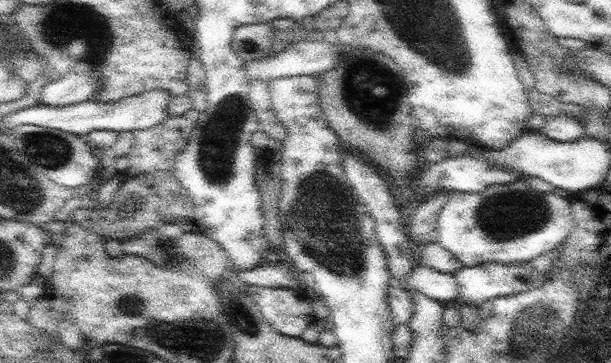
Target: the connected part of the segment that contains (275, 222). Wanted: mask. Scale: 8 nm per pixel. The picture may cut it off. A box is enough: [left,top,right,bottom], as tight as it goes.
[252,127,283,250]

